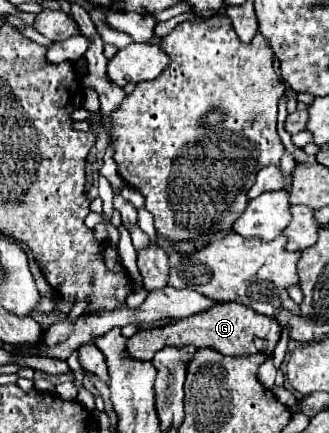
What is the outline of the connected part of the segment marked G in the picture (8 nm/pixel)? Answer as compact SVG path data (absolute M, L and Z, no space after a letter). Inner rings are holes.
M227 301L227 303L215 303L215 307L201 311L199 315L179 319L171 325L135 333L131 339L127 339L127 355L131 359L149 361L149 359L153 359L153 355L159 349L163 349L167 345L177 345L177 347L195 345L195 347L209 347L223 355L233 355L233 357L255 355L255 353L263 353L263 355L271 357L275 351L275 345L279 341L279 331L281 331L281 327L279 327L279 323L275 323L273 317L259 315L237 301Z

